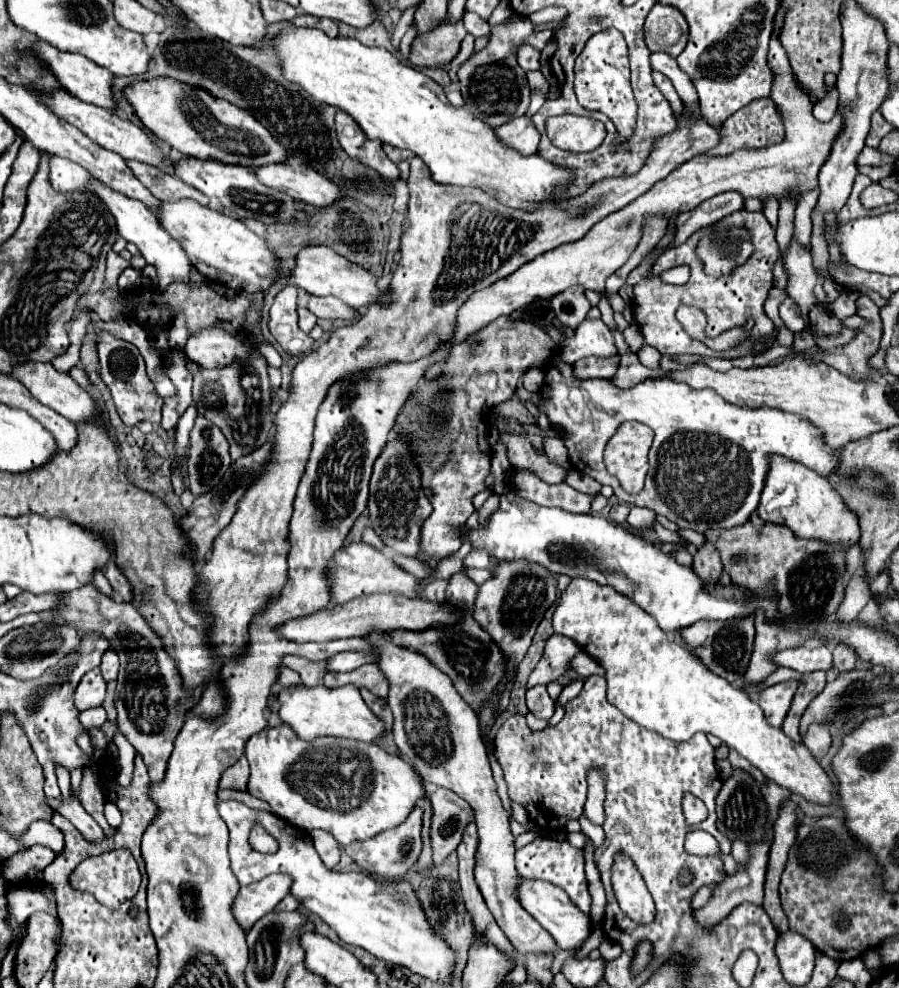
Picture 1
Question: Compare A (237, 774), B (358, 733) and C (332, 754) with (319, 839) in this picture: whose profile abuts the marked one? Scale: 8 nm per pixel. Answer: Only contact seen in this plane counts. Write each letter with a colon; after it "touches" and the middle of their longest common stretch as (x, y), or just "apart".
A: apart
B: apart
C: touches (330, 833)

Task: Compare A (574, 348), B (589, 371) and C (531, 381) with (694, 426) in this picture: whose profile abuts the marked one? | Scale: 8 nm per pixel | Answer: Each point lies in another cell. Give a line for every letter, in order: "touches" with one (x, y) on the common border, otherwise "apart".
A: touches (563, 360)
B: touches (586, 379)
C: touches (542, 380)

